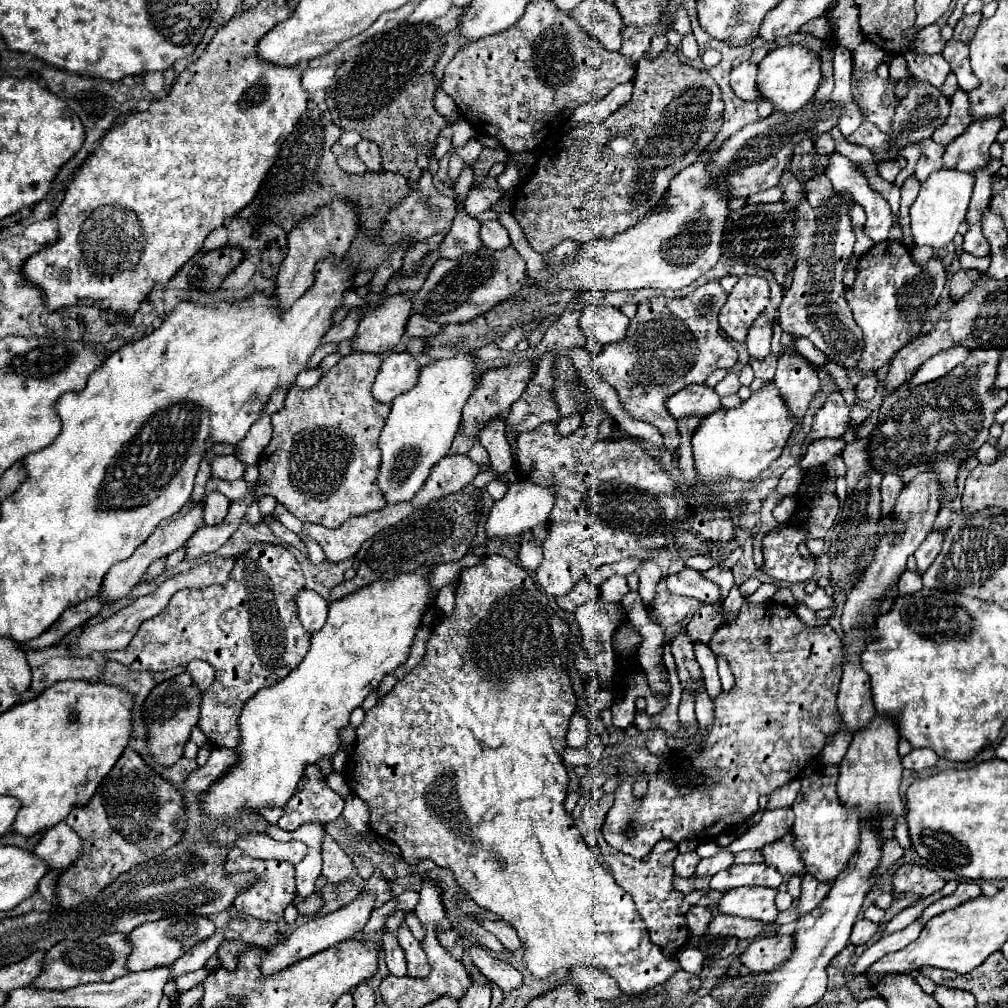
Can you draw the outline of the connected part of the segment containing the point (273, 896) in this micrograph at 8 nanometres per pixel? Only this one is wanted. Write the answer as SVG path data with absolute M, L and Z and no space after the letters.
M237 846L231 848L229 852L229 858L227 858L227 864L225 864L227 872L233 874L233 872L257 872L257 876L261 878L259 884L253 884L253 888L241 892L237 896L237 900L233 902L235 910L245 914L245 916L253 916L253 918L259 918L259 920L271 920L271 922L277 922L281 924L281 932L287 932L287 922L283 918L283 912L285 908L291 904L293 896L295 896L295 876L293 876L293 864L289 862L281 862L281 860L257 860L257 858L251 858L247 856L245 852L241 852Z

